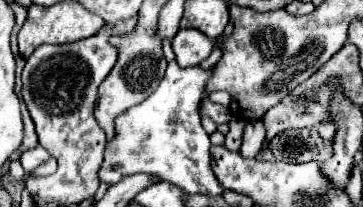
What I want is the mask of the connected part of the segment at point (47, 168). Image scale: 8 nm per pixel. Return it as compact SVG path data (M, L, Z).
M49 157L45 163L41 163L37 169L31 171L33 177L43 177L43 175L51 175L53 171L57 171L57 161L53 157Z

